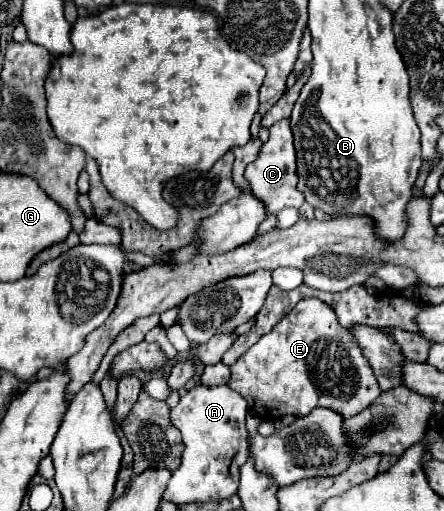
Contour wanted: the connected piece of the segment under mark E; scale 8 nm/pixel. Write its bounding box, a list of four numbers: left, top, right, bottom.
[228,299,382,419]

